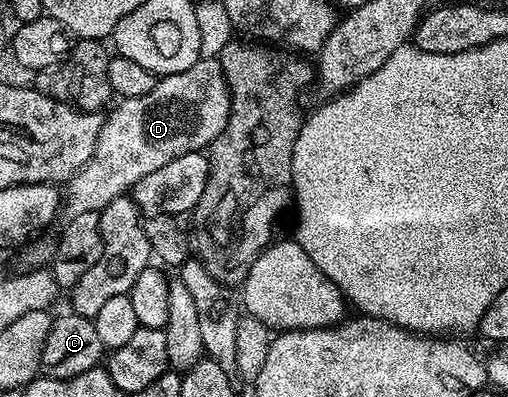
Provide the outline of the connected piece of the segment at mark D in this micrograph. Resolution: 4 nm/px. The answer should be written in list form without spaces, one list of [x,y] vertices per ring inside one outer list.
[[[200,57],[194,65],[186,68],[186,72],[163,75],[157,81],[154,92],[117,101],[111,110],[112,115],[104,118],[94,156],[84,165],[84,169],[77,172],[67,183],[66,210],[69,215],[81,214],[87,210],[104,210],[110,204],[110,200],[125,197],[132,186],[138,184],[138,180],[142,180],[142,176],[158,172],[162,164],[170,164],[170,160],[178,156],[186,156],[195,150],[203,151],[211,146],[228,123],[232,111],[232,93],[228,90],[219,58]]]

